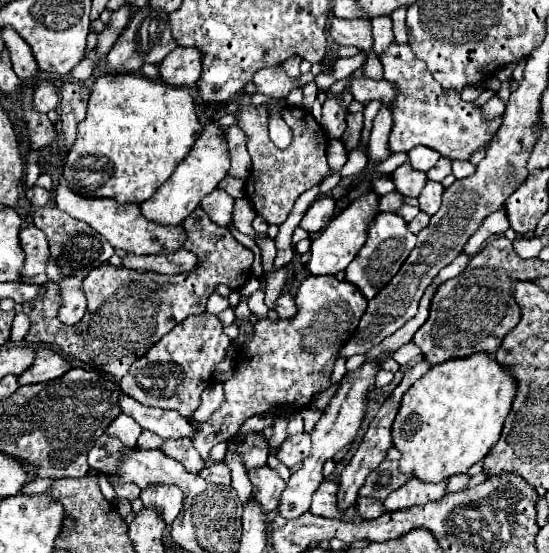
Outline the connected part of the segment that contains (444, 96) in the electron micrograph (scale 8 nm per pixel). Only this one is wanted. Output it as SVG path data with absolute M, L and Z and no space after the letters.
M392 43L390 49L380 55L384 65L384 79L398 85L400 95L396 97L396 105L392 109L394 127L390 133L390 151L408 153L412 147L424 145L436 149L442 157L450 159L470 159L478 149L486 147L496 131L500 129L502 115L494 119L486 119L482 107L468 103L460 97L458 91L440 91L438 83L432 79L426 63L416 59L410 45Z

